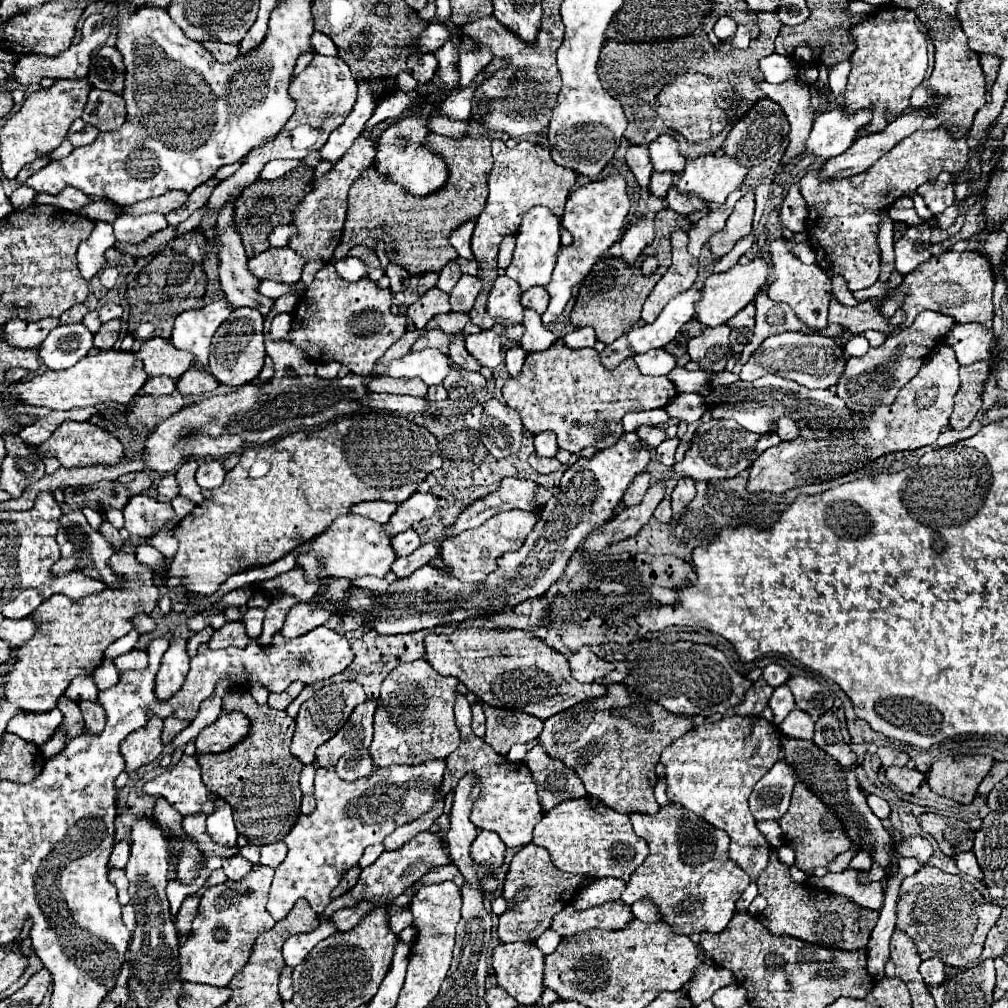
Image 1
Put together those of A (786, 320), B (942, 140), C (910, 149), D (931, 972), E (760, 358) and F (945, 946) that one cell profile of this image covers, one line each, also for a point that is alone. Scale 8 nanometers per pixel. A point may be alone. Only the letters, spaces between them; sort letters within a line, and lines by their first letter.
A
B C
D
E
F

